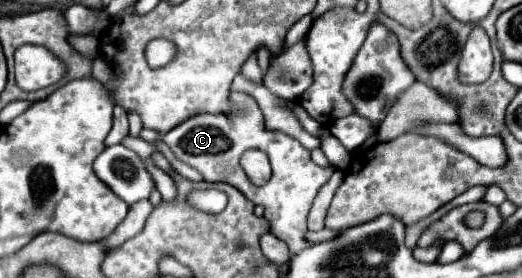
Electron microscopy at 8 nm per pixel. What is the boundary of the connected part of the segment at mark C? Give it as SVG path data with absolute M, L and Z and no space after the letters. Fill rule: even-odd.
M232 92L230 94L232 102L236 104L234 114L198 114L188 118L186 122L178 124L170 132L162 136L162 140L156 142L146 142L142 138L126 138L122 144L136 154L140 154L144 160L150 158L154 152L162 152L166 160L176 168L176 172L192 182L200 182L202 176L206 182L228 182L230 186L238 188L248 200L264 208L264 218L270 224L270 234L276 238L284 240L290 248L292 254L304 250L310 246L310 242L304 240L306 232L306 216L310 212L310 206L322 188L326 180L332 176L334 168L320 168L312 162L310 150L306 150L298 140L292 136L278 132L278 130L268 130L264 124L264 116L252 96L246 96L244 92ZM248 148L260 148L262 152L268 154L270 164L272 164L272 178L264 186L254 186L244 170L238 166L238 160L242 152ZM196 170L198 172L196 172ZM202 174L202 176L200 176Z

